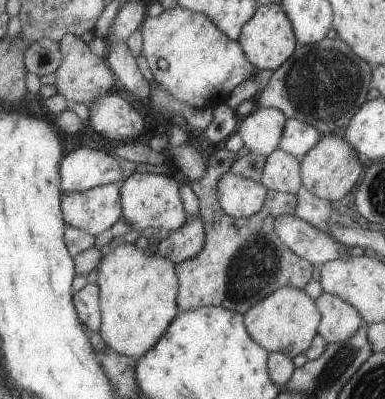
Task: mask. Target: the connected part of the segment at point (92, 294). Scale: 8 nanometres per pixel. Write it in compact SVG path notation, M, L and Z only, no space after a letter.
M96 283L86 284L74 291L72 302L80 322L92 332L99 332L101 316L99 311L99 286Z

